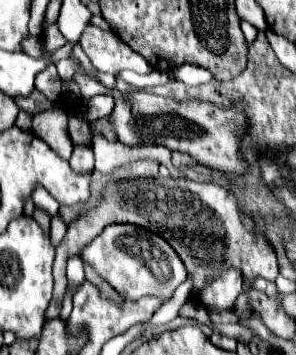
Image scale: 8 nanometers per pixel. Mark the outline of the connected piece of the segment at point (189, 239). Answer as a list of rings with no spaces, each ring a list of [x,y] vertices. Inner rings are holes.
[[[141,178],[141,180],[127,180],[127,182],[111,182],[105,188],[105,198],[101,204],[81,214],[73,226],[67,230],[63,242],[55,250],[55,262],[53,262],[53,276],[55,276],[55,290],[51,298],[51,306],[47,308],[47,318],[55,318],[61,312],[63,294],[67,288],[67,256],[79,254],[83,246],[91,242],[107,224],[113,222],[129,222],[143,228],[151,228],[153,232],[161,234],[167,242],[171,242],[173,250],[181,256],[185,262],[187,272],[195,278],[193,290],[199,292],[203,284],[215,276],[221,274],[227,266],[237,268],[245,280],[249,278],[267,278],[275,280],[279,276],[279,264],[277,254],[265,234],[261,230],[247,232],[247,228],[241,222],[241,214],[245,214],[243,206],[239,204],[239,198],[221,188],[219,184],[211,182],[193,182],[187,178],[175,180],[175,178]]]

